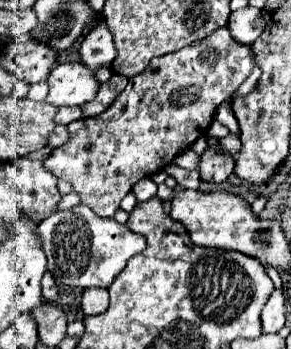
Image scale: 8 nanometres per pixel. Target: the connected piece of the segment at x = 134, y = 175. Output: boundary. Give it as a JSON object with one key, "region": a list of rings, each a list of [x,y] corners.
{"region":[[[227,27],[213,31],[213,35],[191,43],[189,47],[175,51],[173,55],[161,55],[161,59],[151,59],[149,67],[137,77],[129,79],[127,87],[117,95],[103,115],[79,119],[67,125],[69,139],[65,145],[51,151],[43,165],[57,179],[73,185],[73,191],[81,197],[81,203],[91,207],[99,217],[113,217],[119,209],[121,199],[133,189],[133,185],[145,177],[155,175],[165,169],[175,155],[185,151],[195,139],[203,137],[211,125],[211,115],[215,109],[231,97],[239,85],[249,77],[255,67],[255,59],[249,45],[237,43]]]}

